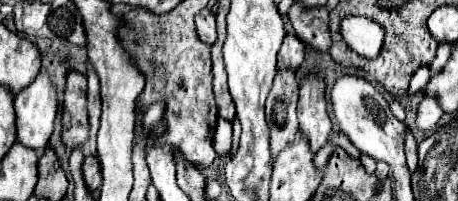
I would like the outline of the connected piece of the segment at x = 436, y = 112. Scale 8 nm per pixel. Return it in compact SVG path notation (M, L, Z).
M424 97L422 99L422 107L418 109L418 119L416 119L416 125L420 127L420 129L432 129L436 123L438 123L438 119L442 117L442 107L440 107L440 103L438 103L438 99L436 97Z

